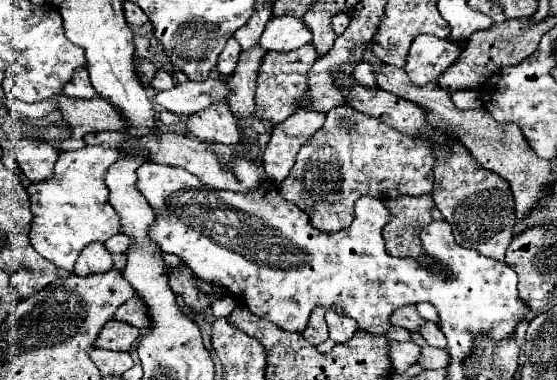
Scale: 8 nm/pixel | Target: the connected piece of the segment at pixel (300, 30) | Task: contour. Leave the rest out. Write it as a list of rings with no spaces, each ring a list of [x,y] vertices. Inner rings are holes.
[[[295,16],[271,18],[261,34],[261,48],[275,52],[291,52],[311,42],[311,32],[305,22]]]

